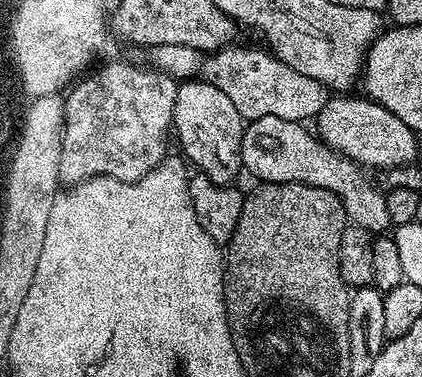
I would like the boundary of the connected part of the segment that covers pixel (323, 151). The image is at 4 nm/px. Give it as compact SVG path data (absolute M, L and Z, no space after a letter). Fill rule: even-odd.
M257 118L243 129L241 142L242 167L256 176L256 181L268 184L308 184L324 188L339 196L348 221L372 234L384 231L391 224L387 197L371 185L366 171L355 160L343 156L319 139L310 127L298 120ZM367 175L367 176L366 176Z

